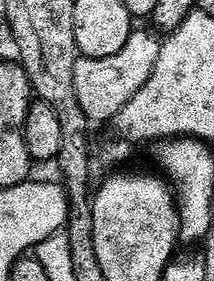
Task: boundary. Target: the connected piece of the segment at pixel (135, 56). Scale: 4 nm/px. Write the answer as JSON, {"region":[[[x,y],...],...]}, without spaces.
{"region":[[[131,30],[124,49],[120,49],[120,53],[112,57],[99,59],[79,57],[76,61],[74,66],[76,97],[80,101],[80,109],[84,111],[91,124],[109,124],[118,115],[120,109],[132,97],[136,97],[140,89],[144,89],[148,77],[152,77],[152,69],[156,69],[156,57],[160,57],[162,39],[153,30],[150,31]]]}

